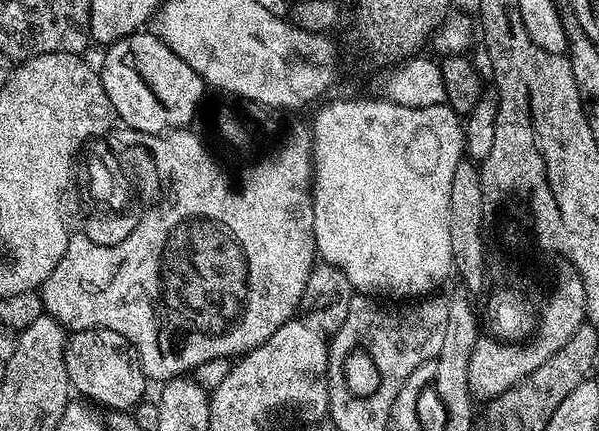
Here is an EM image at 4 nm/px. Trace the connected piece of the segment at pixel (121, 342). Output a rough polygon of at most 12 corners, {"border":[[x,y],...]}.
{"border":[[115,329],[65,340],[70,388],[109,411],[146,398],[137,351]]}

